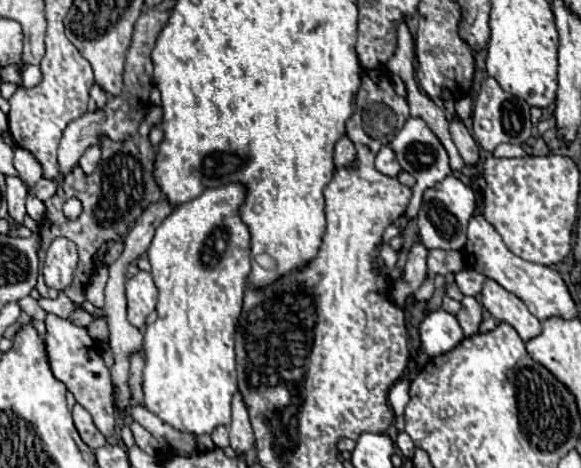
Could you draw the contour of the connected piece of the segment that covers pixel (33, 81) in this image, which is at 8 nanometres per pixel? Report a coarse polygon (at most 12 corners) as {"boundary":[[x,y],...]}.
{"boundary":[[27,67],[21,77],[21,87],[41,83],[41,67]]}

